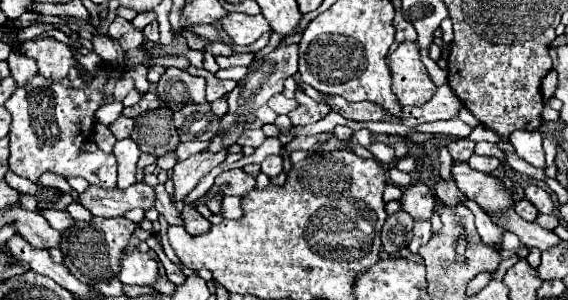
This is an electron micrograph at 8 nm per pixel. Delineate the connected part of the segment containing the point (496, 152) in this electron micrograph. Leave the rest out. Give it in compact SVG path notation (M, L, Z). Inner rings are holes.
M477 143L477 145L475 145L475 155L497 157L501 163L505 163L505 153L503 153L495 143Z

